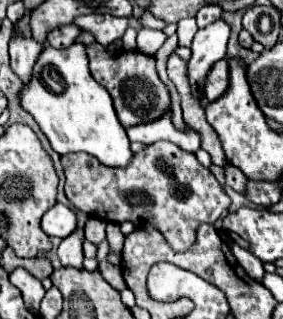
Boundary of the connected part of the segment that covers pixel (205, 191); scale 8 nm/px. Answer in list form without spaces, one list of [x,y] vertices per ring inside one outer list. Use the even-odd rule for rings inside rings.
[[[156,142],[138,152],[130,166],[108,168],[90,154],[62,156],[66,176],[64,192],[70,204],[88,216],[98,216],[106,222],[132,222],[136,228],[156,228],[166,242],[184,252],[194,246],[196,232],[202,224],[214,224],[224,210],[230,208],[230,196],[214,174],[204,168],[192,152],[186,152],[170,142]]]

